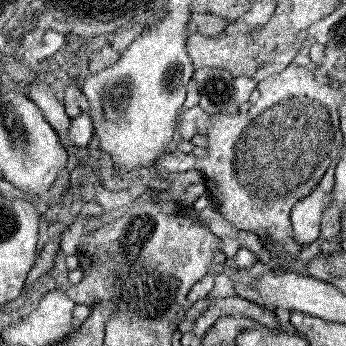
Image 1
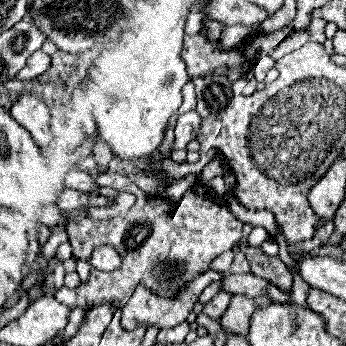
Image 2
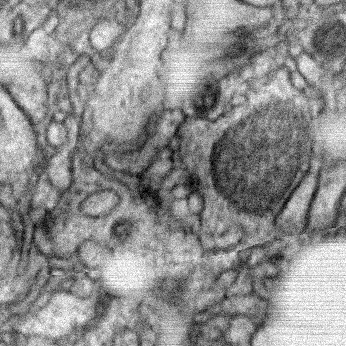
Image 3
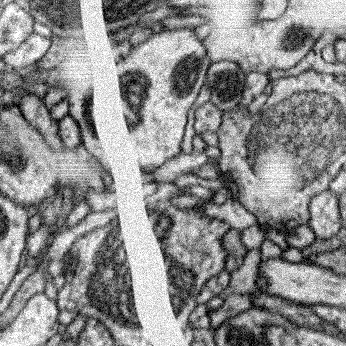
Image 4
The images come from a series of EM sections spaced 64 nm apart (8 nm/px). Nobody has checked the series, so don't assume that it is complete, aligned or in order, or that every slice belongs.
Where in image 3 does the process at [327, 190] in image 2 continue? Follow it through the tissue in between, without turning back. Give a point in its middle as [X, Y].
[294, 220]

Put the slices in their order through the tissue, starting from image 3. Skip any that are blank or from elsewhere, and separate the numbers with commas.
3, 2, 1, 4

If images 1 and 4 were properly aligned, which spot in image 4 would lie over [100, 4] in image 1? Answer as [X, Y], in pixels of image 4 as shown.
[109, 2]

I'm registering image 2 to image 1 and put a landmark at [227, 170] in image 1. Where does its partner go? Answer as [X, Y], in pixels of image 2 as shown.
[243, 148]

